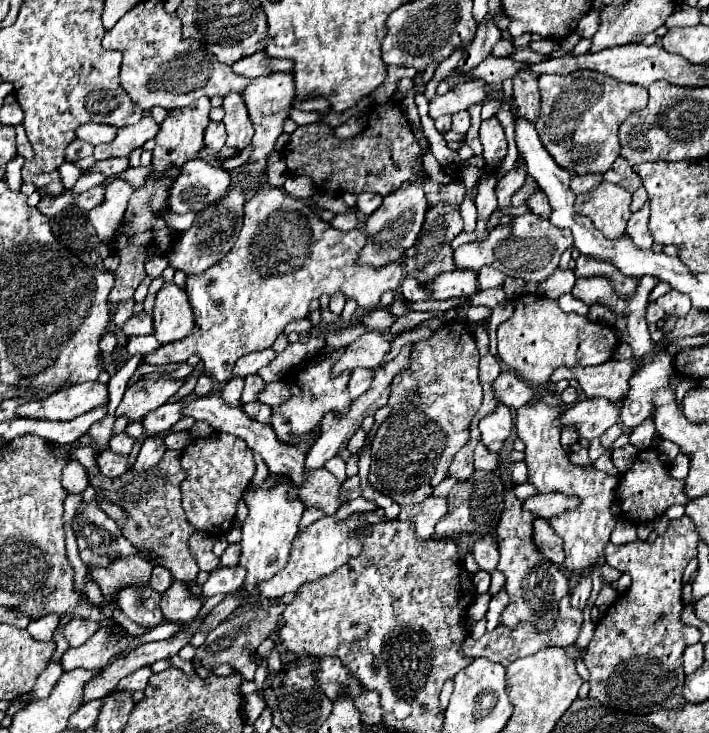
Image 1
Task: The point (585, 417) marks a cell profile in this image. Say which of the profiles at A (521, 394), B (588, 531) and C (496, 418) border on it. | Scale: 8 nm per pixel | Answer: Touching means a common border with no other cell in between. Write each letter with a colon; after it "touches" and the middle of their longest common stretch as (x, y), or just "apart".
A: apart
B: touches (558, 418)
C: apart

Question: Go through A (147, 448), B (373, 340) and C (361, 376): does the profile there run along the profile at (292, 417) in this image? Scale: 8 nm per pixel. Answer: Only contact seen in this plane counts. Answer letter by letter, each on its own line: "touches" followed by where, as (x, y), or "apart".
A: apart
B: touches (334, 363)
C: touches (346, 388)

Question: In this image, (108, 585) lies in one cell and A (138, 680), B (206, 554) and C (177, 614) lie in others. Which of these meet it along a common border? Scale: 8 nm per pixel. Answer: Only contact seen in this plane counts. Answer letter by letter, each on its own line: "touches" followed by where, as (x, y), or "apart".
A: apart
B: apart
C: apart

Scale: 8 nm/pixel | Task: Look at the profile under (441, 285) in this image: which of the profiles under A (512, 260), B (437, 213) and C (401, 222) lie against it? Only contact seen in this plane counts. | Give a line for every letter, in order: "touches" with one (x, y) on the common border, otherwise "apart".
A: touches (465, 268)
B: touches (439, 274)
C: apart

